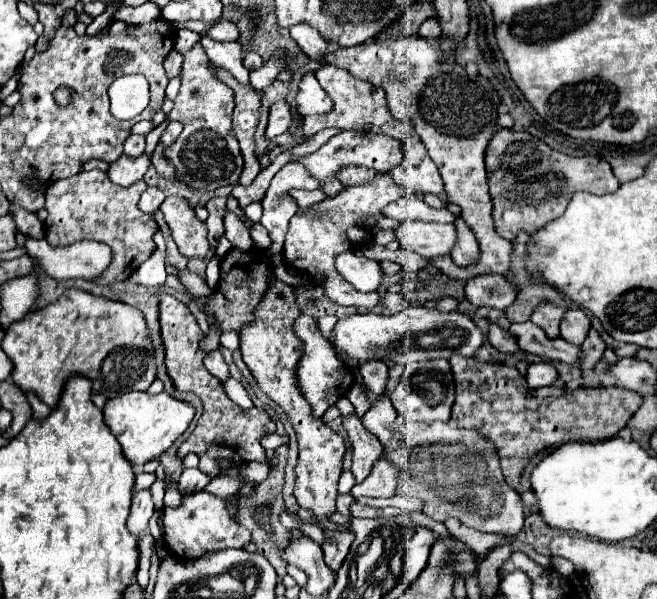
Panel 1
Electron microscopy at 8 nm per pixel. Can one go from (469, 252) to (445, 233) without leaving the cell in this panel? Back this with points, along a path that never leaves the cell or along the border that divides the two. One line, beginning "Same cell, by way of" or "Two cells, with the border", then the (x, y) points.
Two cells, with the border (450, 255), (452, 249), (456, 247), (457, 243), (457, 231), (456, 228), (453, 226), (453, 223)

